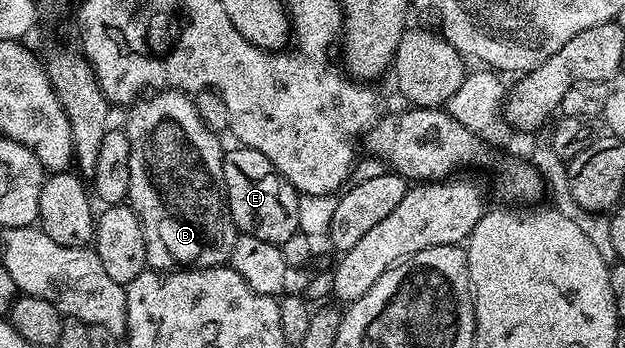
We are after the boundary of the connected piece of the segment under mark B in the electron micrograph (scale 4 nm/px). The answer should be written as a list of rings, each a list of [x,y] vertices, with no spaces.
[[[160,89],[150,94],[151,101],[141,99],[130,106],[131,114],[127,117],[125,132],[129,139],[129,191],[127,201],[132,209],[139,216],[139,222],[145,235],[145,247],[147,248],[147,263],[155,271],[171,271],[176,267],[194,267],[204,269],[214,265],[226,265],[231,260],[233,243],[237,236],[235,224],[231,221],[231,212],[227,206],[227,193],[223,189],[223,155],[224,146],[219,146],[220,138],[203,125],[202,119],[198,114],[194,100],[188,94],[178,89]]]

